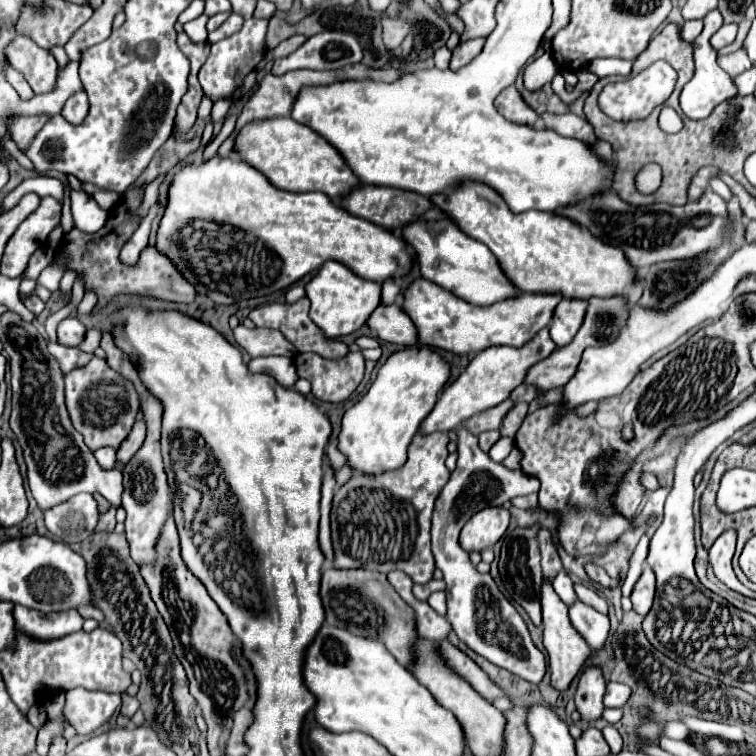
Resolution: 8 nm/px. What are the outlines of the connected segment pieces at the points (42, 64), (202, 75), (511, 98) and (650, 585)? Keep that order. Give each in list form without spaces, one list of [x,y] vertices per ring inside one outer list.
[[[17,36],[5,48],[5,58],[9,66],[17,68],[35,94],[53,90],[57,76],[57,60],[49,50],[41,50],[31,38]]]
[[[249,18],[245,20],[243,28],[237,34],[223,38],[211,46],[211,54],[199,70],[199,82],[211,100],[219,100],[219,98],[233,100],[233,92],[243,84],[243,78],[251,70],[255,70],[255,66],[265,56],[265,34],[267,34],[267,20]]]
[[[509,86],[505,92],[501,92],[495,98],[495,108],[497,112],[507,118],[509,122],[517,122],[517,124],[527,124],[527,126],[535,126],[537,122],[537,114],[523,102],[521,94],[517,92],[515,86]]]
[[[645,566],[641,578],[637,580],[633,594],[631,594],[631,602],[633,602],[633,610],[641,616],[645,616],[655,600],[655,574],[649,566]]]

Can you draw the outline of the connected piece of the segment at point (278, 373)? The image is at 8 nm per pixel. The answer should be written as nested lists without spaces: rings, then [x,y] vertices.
[[[267,356],[267,358],[253,358],[249,362],[249,370],[253,372],[265,372],[273,376],[283,388],[293,388],[299,380],[293,360],[285,356]]]

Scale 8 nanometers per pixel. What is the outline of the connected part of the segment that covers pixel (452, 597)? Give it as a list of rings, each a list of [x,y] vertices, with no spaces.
[[[457,428],[457,468],[453,470],[449,482],[441,490],[435,512],[433,512],[433,556],[437,568],[443,572],[447,582],[447,620],[459,640],[463,640],[473,652],[487,658],[499,668],[505,668],[527,682],[539,684],[545,676],[545,656],[531,642],[529,630],[515,610],[515,606],[501,594],[491,574],[481,574],[471,564],[469,554],[459,546],[459,532],[465,522],[479,510],[487,506],[503,506],[515,496],[525,496],[539,490],[539,482],[521,470],[507,470],[495,464],[477,444],[477,436]]]

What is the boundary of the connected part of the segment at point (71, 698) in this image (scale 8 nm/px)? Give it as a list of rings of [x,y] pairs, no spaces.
[[[73,688],[65,692],[63,714],[67,722],[75,726],[77,734],[91,734],[99,726],[103,726],[119,706],[121,706],[119,694]]]

